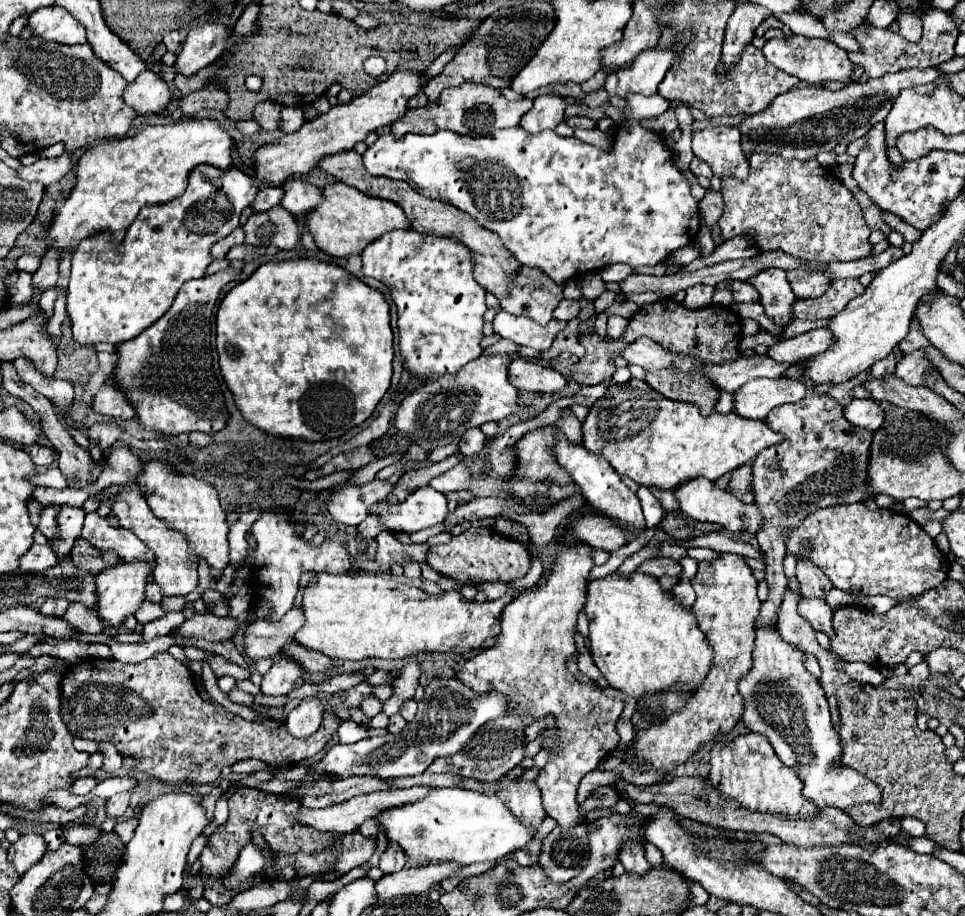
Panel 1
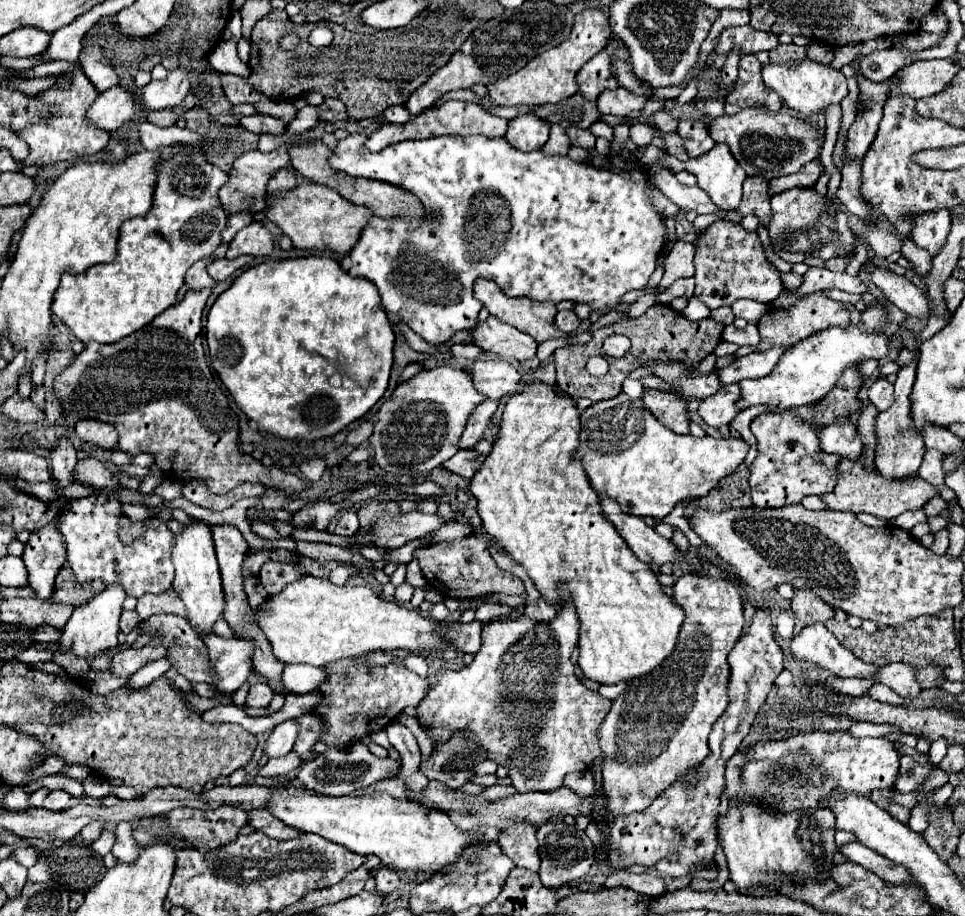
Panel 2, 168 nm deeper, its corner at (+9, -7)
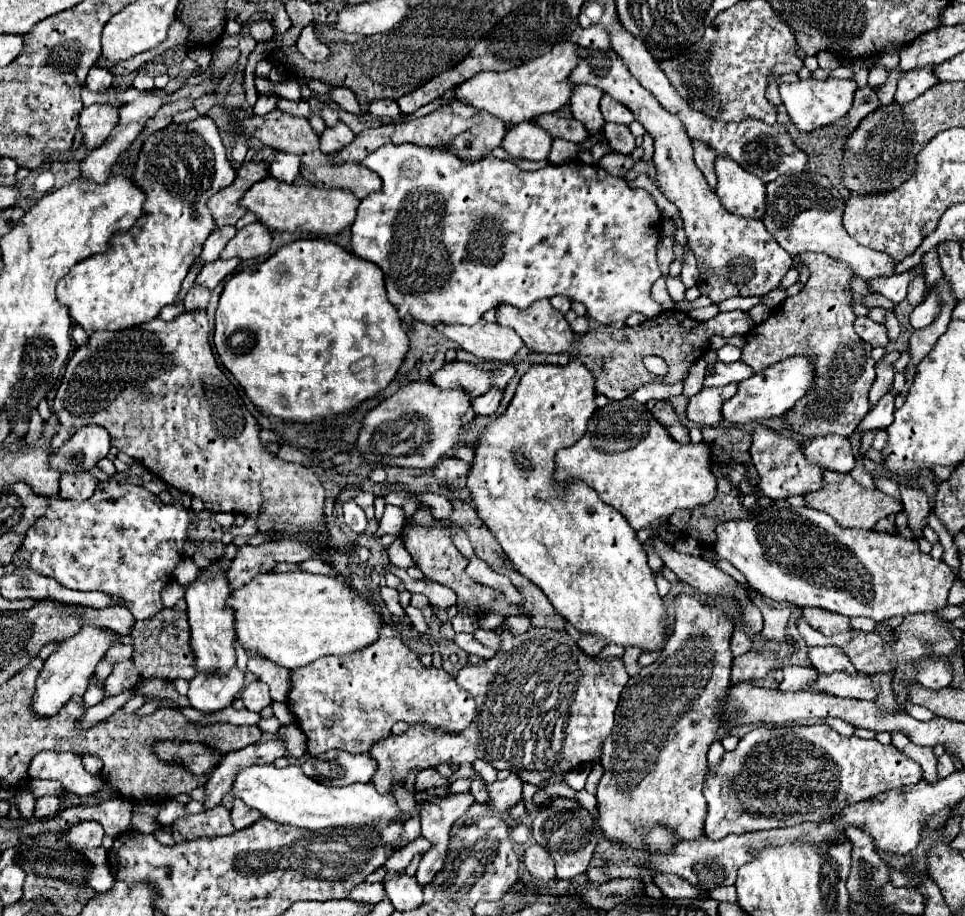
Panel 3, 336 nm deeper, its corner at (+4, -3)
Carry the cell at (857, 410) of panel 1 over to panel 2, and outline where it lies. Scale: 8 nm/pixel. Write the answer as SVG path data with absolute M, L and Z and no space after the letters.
M851 420L845 424L833 424L833 426L821 428L819 446L821 446L821 452L837 454L837 456L849 458L849 460L857 460L863 450L863 442Z

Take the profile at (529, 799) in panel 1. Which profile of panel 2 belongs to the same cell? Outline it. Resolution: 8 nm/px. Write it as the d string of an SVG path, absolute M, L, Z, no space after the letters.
M513 824L509 828L503 828L499 834L501 850L521 868L527 868L531 872L539 872L539 852L537 852L537 840L535 840L535 828L533 824Z

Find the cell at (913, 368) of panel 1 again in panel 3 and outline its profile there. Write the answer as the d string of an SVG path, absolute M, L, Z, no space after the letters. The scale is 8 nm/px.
M884 394L878 404L864 416L864 420L858 426L858 432L872 430L872 428L886 428L892 422L894 416L894 394Z

